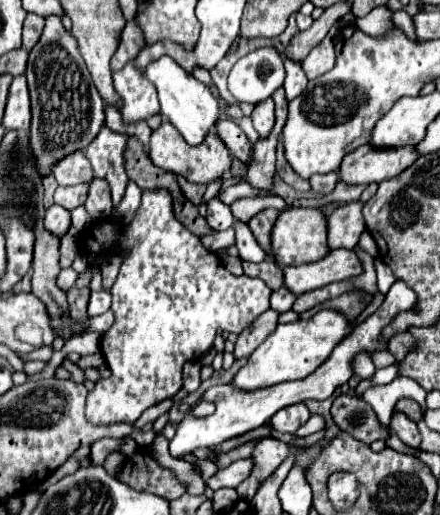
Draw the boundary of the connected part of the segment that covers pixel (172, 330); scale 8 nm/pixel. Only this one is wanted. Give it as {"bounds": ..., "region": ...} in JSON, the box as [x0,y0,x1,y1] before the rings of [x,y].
{"bounds":[82,189,272,425],"region":[[[164,189],[142,193],[142,205],[130,225],[122,227],[106,221],[96,223],[82,233],[82,243],[90,253],[104,253],[112,245],[130,247],[130,255],[124,259],[120,275],[110,289],[116,323],[102,335],[102,353],[112,375],[100,379],[94,391],[88,393],[86,401],[86,417],[94,425],[134,423],[148,407],[174,397],[182,387],[184,363],[200,359],[212,347],[218,331],[242,333],[252,321],[270,309],[268,299],[272,289],[260,279],[246,275],[234,277],[228,273],[222,261],[206,251],[202,241],[176,221],[172,213],[172,197]]]}

